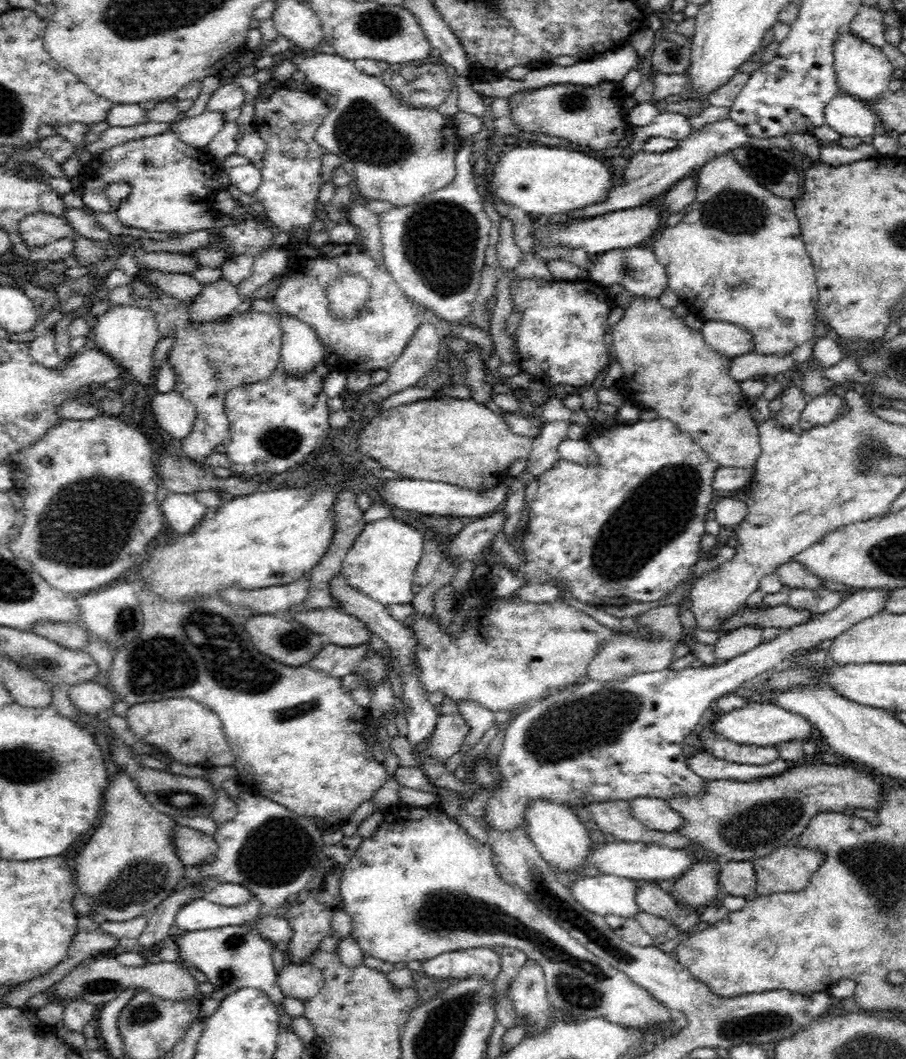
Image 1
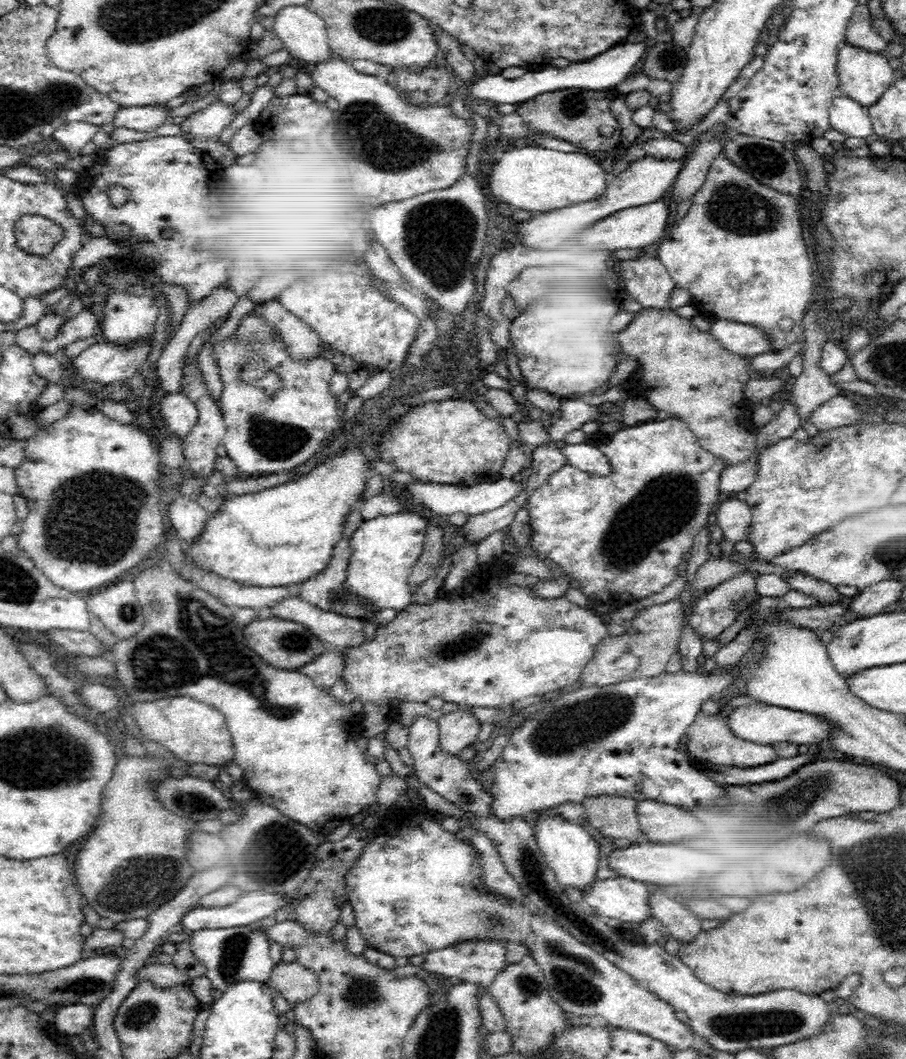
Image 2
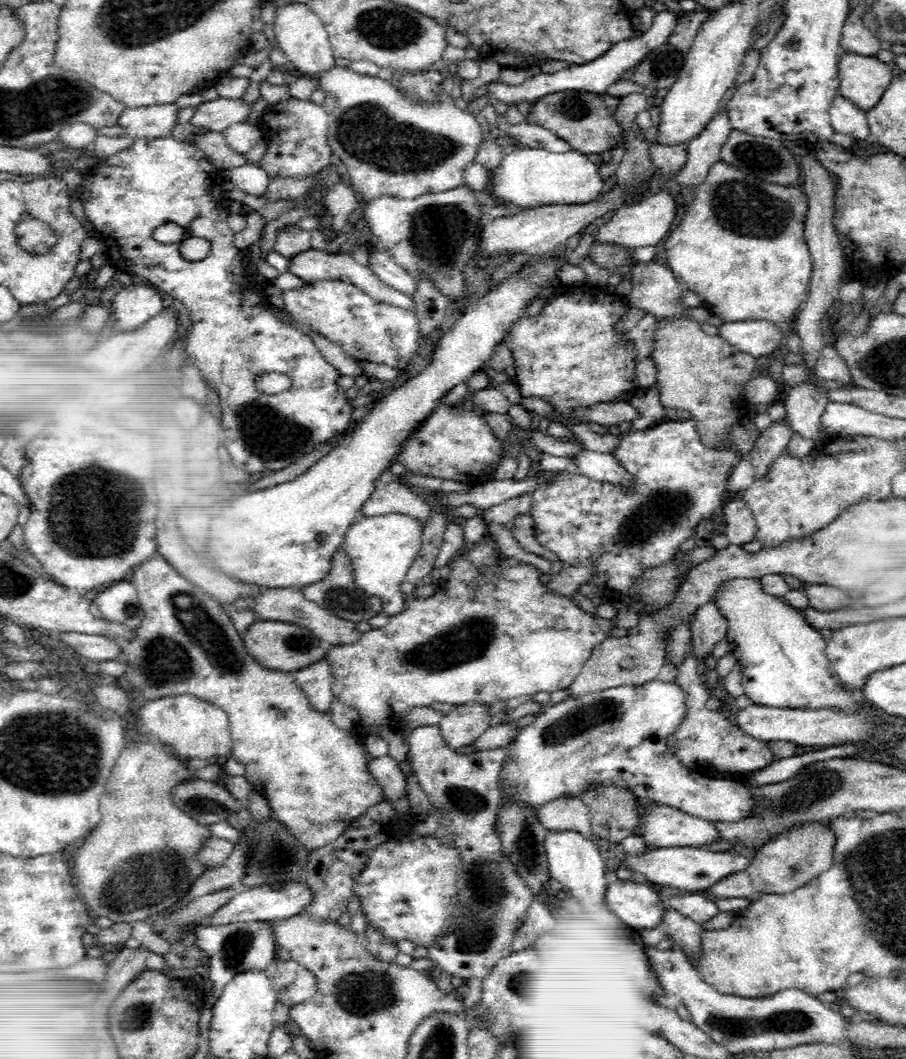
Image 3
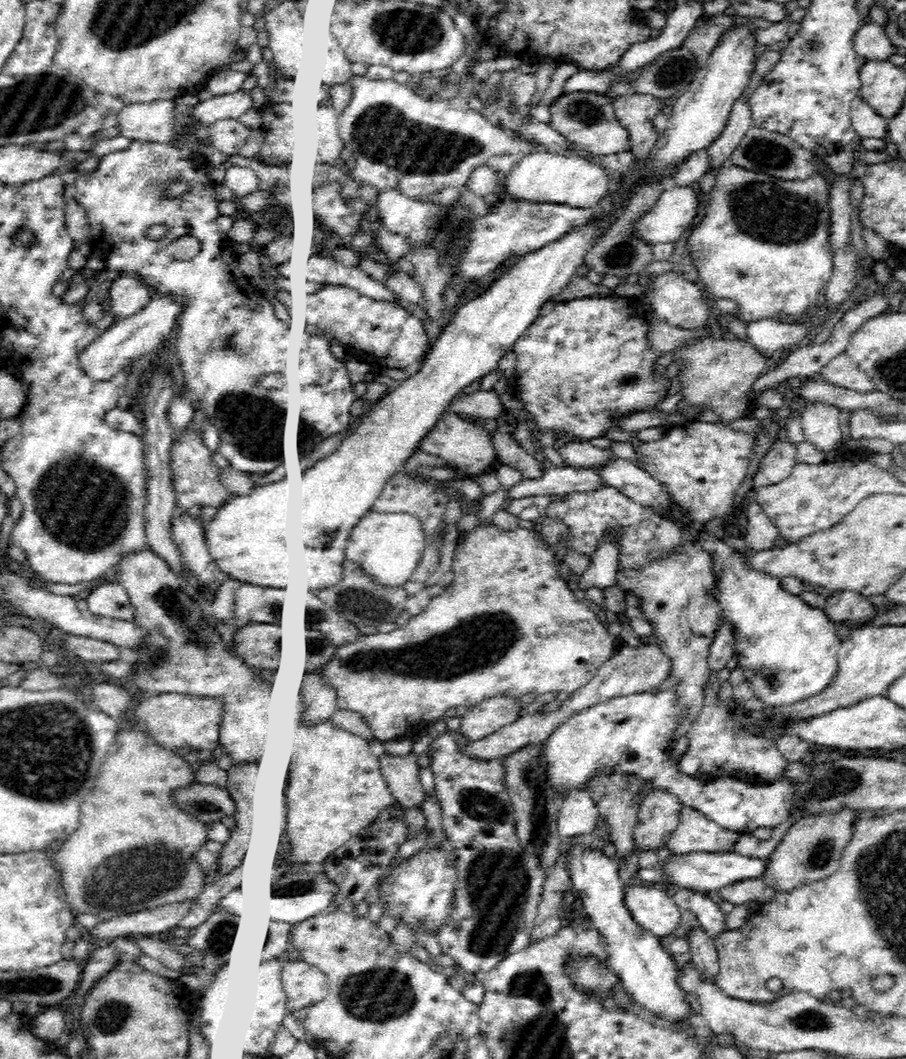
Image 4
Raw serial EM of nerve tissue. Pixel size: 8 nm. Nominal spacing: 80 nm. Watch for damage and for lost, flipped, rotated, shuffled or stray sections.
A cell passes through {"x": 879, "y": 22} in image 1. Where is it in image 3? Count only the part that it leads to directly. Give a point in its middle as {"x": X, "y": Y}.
{"x": 857, "y": 38}

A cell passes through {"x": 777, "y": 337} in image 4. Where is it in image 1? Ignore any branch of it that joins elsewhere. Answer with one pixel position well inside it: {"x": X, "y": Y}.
{"x": 728, "y": 340}

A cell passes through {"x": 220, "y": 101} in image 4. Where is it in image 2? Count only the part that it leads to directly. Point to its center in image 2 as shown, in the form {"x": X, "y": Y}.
{"x": 207, "y": 123}

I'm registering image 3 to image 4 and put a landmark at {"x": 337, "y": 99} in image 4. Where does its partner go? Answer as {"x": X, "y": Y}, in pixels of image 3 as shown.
{"x": 325, "y": 98}

